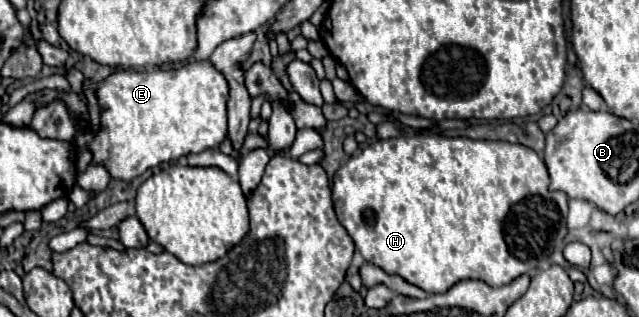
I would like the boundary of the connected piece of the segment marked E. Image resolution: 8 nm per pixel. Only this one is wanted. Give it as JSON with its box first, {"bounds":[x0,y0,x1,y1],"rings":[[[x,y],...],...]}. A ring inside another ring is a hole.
{"bounds":[74,62,230,180],"rings":[[[186,62],[174,70],[120,70],[110,74],[104,82],[98,82],[98,104],[104,108],[102,130],[98,134],[76,132],[74,146],[80,150],[88,146],[94,154],[92,162],[100,162],[108,168],[112,178],[132,180],[162,162],[172,162],[182,156],[200,154],[208,148],[218,148],[226,140],[228,126],[228,98],[230,84],[226,76],[212,62]]]}

